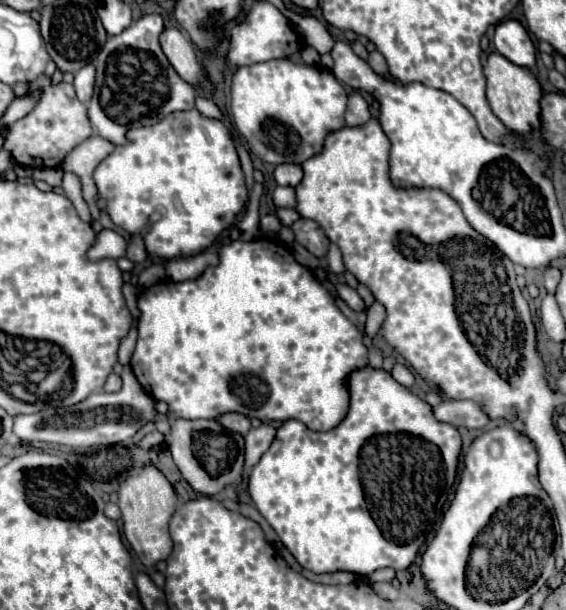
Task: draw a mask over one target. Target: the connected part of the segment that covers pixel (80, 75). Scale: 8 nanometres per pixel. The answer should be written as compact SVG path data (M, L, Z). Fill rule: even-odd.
M86 64L86 68L76 72L74 90L76 90L76 96L80 102L84 102L84 104L90 102L92 92L94 92L94 66L92 64Z

